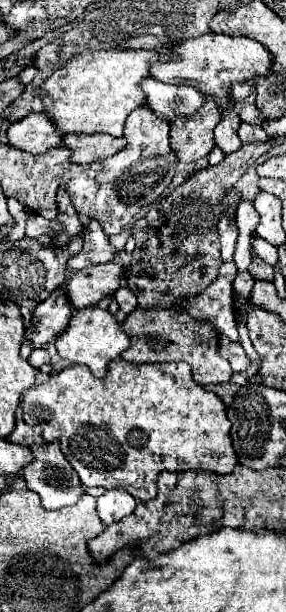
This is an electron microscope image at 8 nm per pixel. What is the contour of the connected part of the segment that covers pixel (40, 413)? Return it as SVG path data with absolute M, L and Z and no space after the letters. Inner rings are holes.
M118 358L118 360L110 362L110 372L102 380L94 378L94 374L84 364L74 364L70 368L64 368L58 374L52 374L48 382L38 384L24 394L24 398L22 398L22 420L30 426L40 426L44 442L60 442L62 454L74 466L74 470L78 472L80 482L84 486L102 486L102 488L108 488L108 490L110 488L122 488L142 502L148 502L150 498L156 496L156 478L164 470L208 470L208 472L216 472L216 474L230 474L234 470L236 462L238 462L236 456L234 456L234 448L230 444L230 434L228 434L230 432L230 420L226 420L224 404L218 400L218 396L214 392L206 392L198 382L194 382L192 368L186 362L132 364L132 362L126 362L126 360Z

